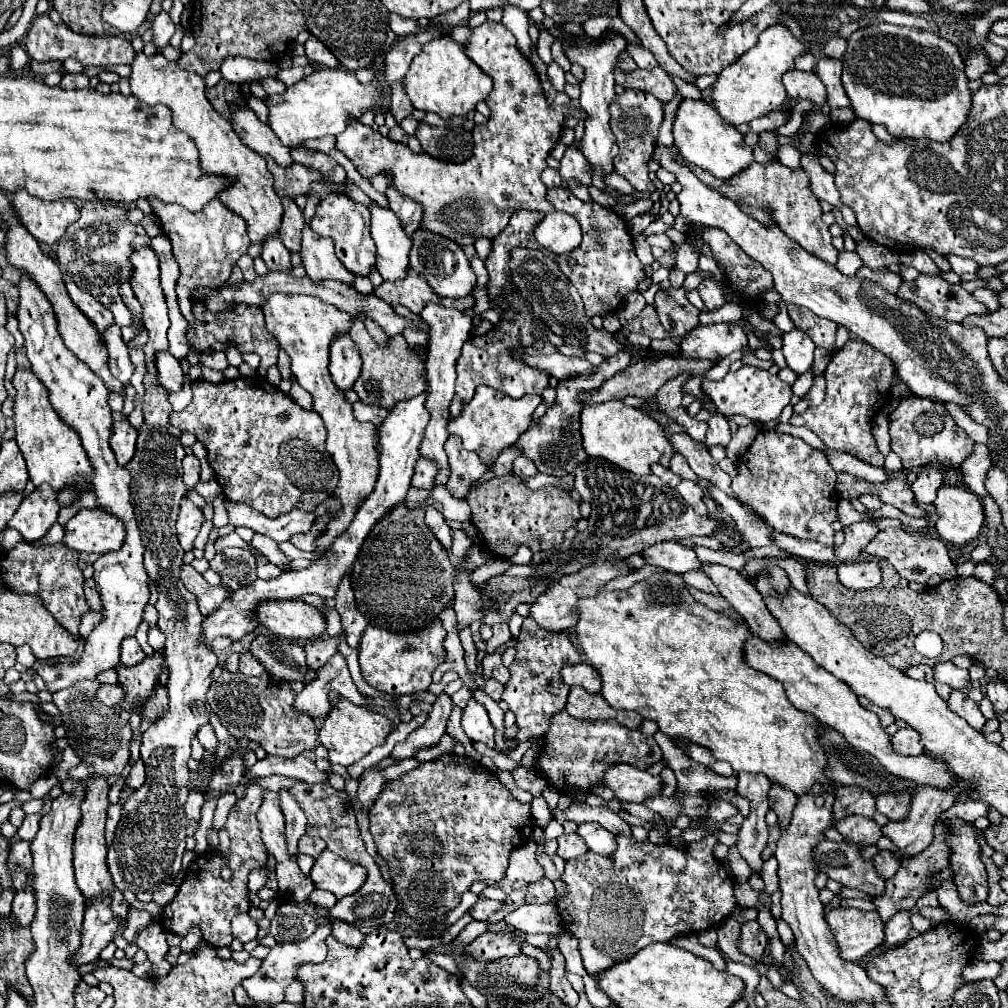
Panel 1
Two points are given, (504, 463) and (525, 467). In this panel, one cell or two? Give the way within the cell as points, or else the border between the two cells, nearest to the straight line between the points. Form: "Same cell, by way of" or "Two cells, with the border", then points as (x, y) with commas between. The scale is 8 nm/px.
Two cells, with the border (513, 474), (514, 461), (520, 455), (523, 454)

